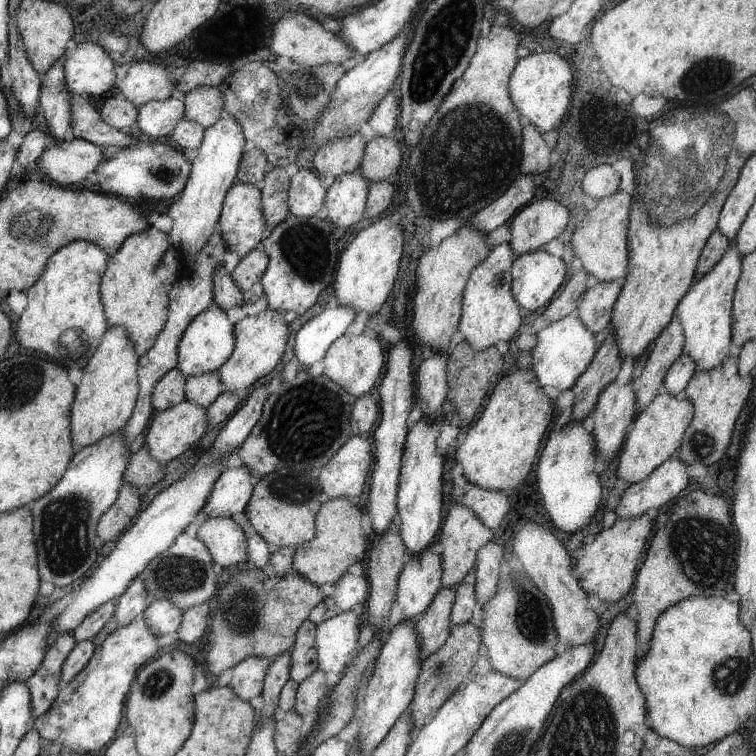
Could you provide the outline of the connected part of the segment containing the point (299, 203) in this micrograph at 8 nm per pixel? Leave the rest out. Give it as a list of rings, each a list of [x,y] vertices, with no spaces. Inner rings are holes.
[[[313,169],[293,170],[289,190],[290,212],[298,218],[312,218],[323,213],[326,191]]]

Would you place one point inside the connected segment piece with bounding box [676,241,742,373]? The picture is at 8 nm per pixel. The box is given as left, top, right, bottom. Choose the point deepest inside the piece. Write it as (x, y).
(706, 313)

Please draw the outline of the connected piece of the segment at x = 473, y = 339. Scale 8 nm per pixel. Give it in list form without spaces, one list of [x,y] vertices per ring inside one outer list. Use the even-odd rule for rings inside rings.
[[[503,242],[494,247],[485,262],[469,276],[465,287],[464,311],[461,315],[460,330],[464,341],[478,351],[494,346],[496,342],[508,342],[520,328],[520,306],[511,291],[511,266],[516,257],[512,245]]]

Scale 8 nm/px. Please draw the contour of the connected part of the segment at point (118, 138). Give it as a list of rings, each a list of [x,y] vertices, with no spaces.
[[[72,96],[71,125],[76,139],[91,142],[99,147],[118,146],[118,148],[124,148],[129,144],[135,144],[129,139],[128,132],[108,126],[99,115],[98,109],[90,102],[76,104]]]

